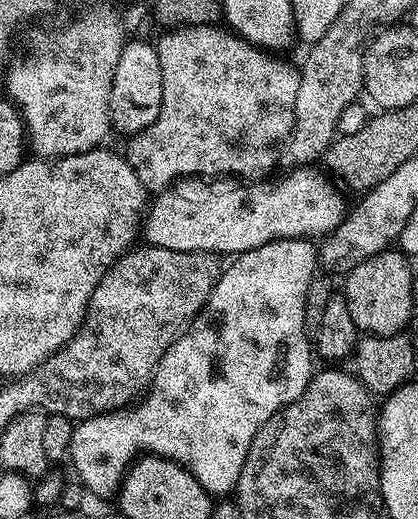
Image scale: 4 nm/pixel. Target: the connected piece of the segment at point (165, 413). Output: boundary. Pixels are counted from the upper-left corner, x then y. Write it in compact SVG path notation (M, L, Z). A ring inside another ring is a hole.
M301 238L299 240L271 240L269 244L263 244L249 252L241 251L237 256L240 257L221 276L217 275L215 277L212 293L209 294L207 302L204 303L203 310L197 312L196 319L180 333L177 340L166 350L166 354L160 360L160 365L156 367L156 372L152 376L152 382L148 385L148 391L143 399L131 410L117 410L107 412L103 416L92 416L89 420L81 420L75 425L67 459L76 467L76 472L80 475L77 476L79 483L83 484L91 495L92 492L96 496L108 496L111 492L113 495L117 491L128 465L137 454L155 454L157 456L169 457L185 465L188 472L194 474L194 478L198 478L198 482L209 494L217 494L216 492L224 492L220 494L231 493L242 474L242 466L246 462L246 454L250 454L250 446L254 442L258 430L262 430L264 423L275 412L279 412L284 405L297 400L306 390L306 386L314 375L314 367L312 368L314 344L310 339L309 329L305 325L304 307L306 306L307 288L318 272L317 245L308 238Z

